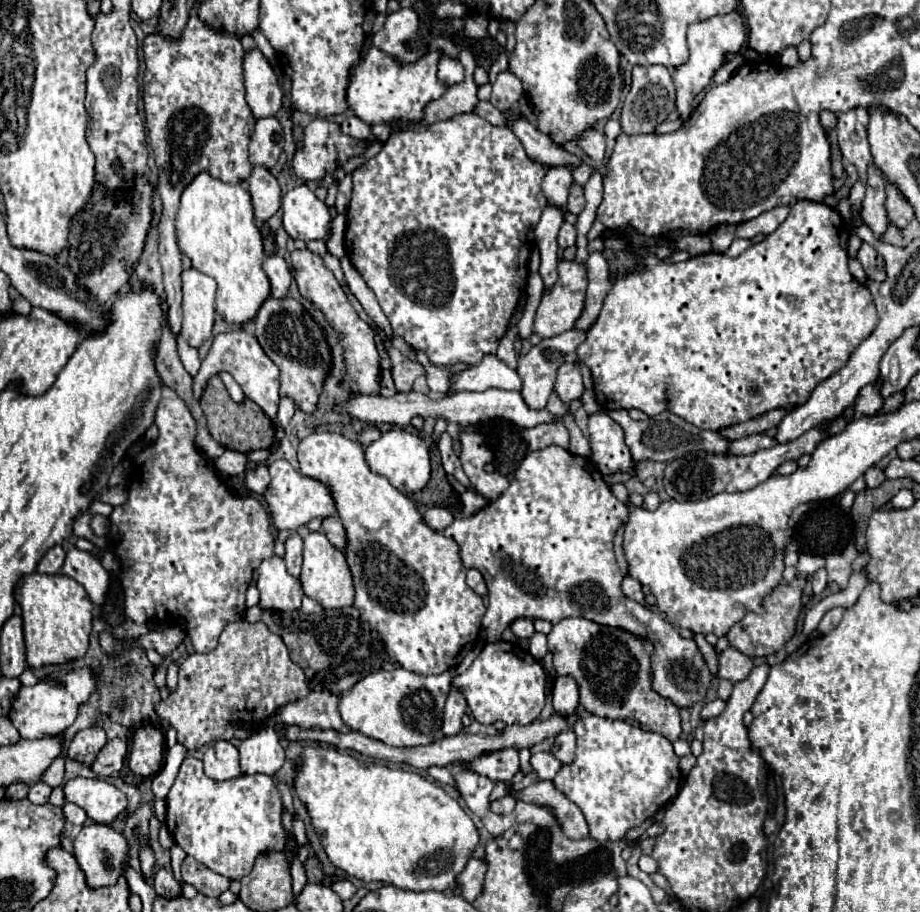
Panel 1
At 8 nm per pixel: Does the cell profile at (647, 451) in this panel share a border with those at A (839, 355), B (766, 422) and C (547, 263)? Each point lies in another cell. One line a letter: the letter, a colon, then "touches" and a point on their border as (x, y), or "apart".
A: touches (684, 420)
B: touches (724, 437)
C: apart

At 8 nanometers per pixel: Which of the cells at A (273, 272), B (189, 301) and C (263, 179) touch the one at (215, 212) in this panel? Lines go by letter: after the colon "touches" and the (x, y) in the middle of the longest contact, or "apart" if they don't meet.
A: touches (266, 275)
B: touches (215, 289)
C: touches (251, 202)

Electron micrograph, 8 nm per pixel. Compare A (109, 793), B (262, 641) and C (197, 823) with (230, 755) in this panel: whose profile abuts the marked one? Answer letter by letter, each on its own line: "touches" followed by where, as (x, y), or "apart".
A: apart
B: touches (216, 740)
C: touches (214, 778)

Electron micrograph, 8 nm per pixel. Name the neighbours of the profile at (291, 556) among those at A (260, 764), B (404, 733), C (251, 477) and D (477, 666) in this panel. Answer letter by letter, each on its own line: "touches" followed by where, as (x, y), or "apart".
A: apart
B: apart
C: apart
D: apart

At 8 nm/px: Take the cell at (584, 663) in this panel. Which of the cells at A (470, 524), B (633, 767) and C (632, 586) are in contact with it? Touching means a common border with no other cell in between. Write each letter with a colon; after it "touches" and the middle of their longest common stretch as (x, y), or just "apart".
A: touches (635, 636)
B: touches (601, 716)
C: apart

